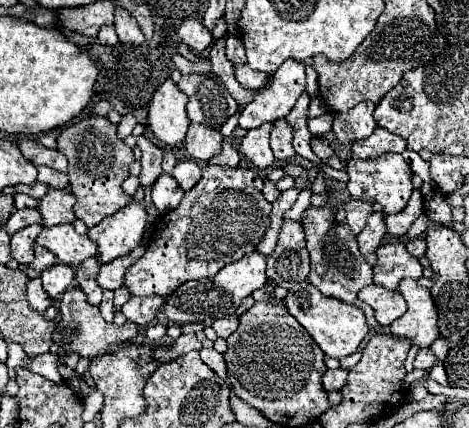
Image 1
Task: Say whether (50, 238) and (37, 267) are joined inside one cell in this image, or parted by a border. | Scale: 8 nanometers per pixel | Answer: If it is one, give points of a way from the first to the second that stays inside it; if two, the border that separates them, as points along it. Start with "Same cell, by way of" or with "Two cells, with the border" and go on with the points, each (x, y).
Two cells, with the border (35, 244), (41, 245), (42, 247), (48, 249), (48, 251), (54, 253), (54, 255), (58, 257), (59, 262)

